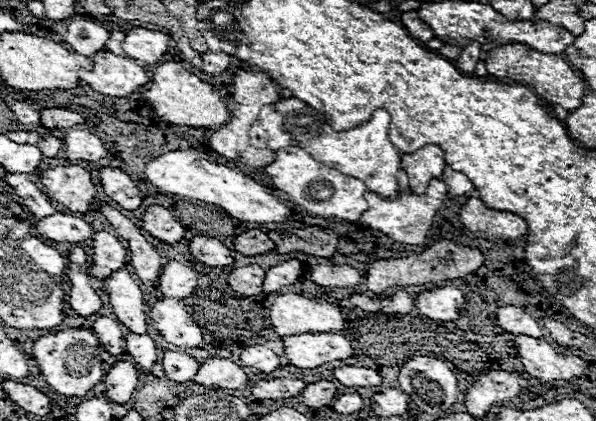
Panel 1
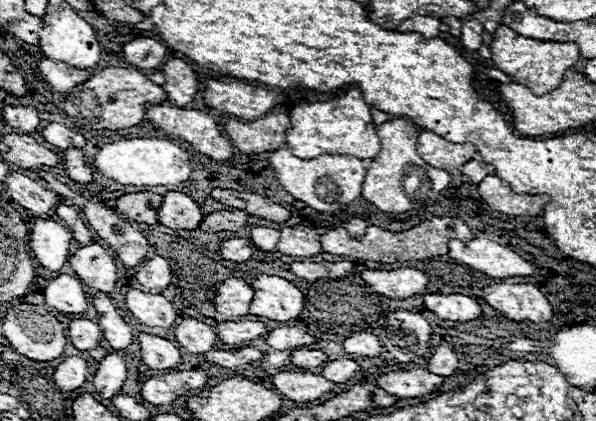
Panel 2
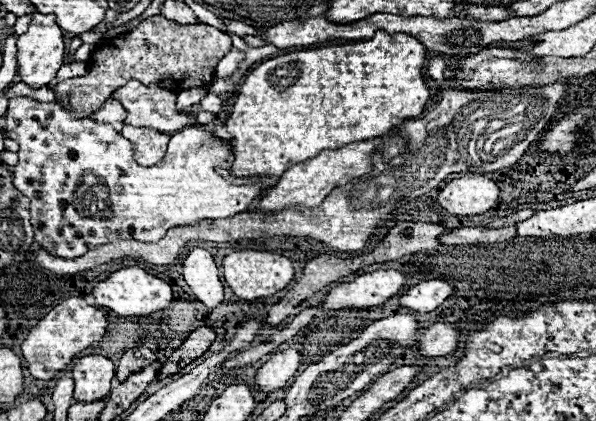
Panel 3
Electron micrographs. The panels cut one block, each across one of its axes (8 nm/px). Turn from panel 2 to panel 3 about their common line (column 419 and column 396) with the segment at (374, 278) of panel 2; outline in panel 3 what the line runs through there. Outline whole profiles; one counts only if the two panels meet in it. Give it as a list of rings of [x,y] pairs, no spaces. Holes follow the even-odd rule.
[[[376,270],[362,274],[352,282],[338,284],[324,300],[322,310],[370,308],[382,306],[386,300],[404,290],[408,276],[398,270]]]

